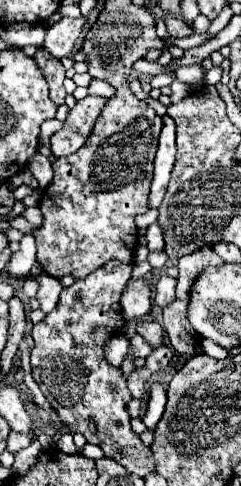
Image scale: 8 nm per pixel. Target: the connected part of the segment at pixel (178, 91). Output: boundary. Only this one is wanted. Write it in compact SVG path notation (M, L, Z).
M173 80L171 90L173 90L171 102L179 102L179 100L183 100L183 98L189 94L189 84L185 84L185 82L181 82L181 80Z

